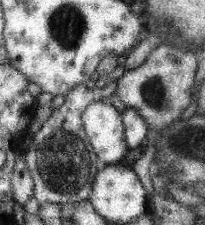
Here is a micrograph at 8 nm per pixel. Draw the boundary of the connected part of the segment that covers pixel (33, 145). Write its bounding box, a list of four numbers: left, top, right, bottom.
[24,84,99,206]

